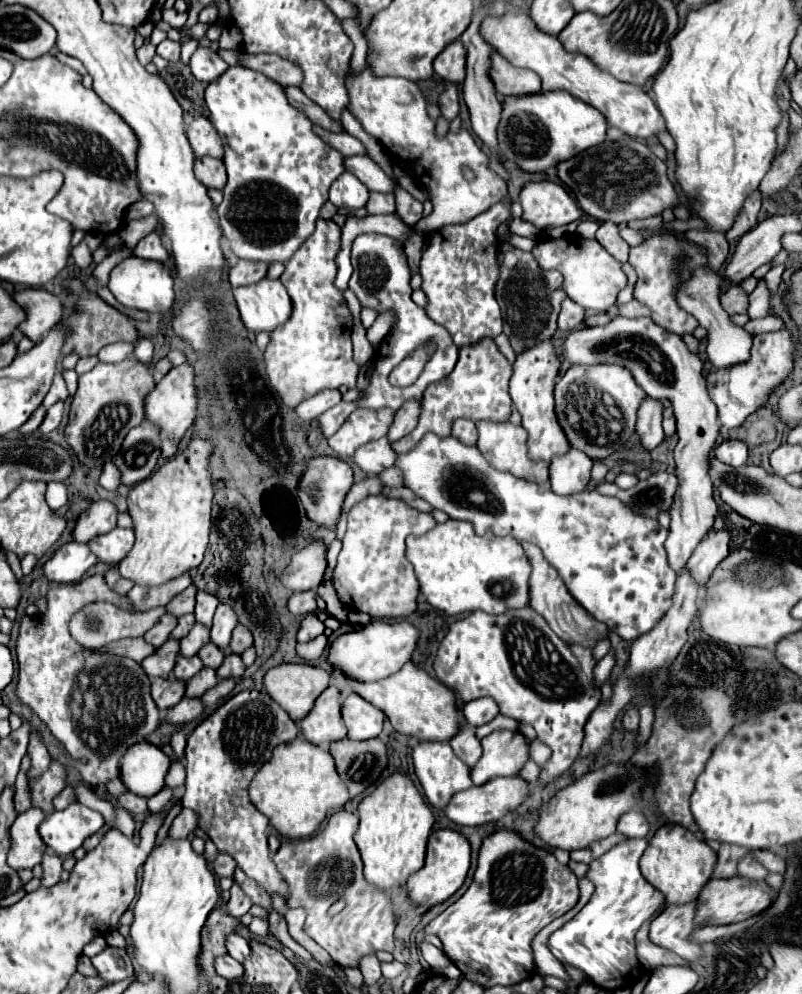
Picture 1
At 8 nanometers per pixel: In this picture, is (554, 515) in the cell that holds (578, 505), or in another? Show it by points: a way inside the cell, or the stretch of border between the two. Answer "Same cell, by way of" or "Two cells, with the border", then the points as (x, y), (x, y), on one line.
Same cell, by way of (565, 507)

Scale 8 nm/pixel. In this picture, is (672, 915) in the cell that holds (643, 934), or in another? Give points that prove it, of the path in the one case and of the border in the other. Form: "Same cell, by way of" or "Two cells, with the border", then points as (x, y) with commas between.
Two cells, with the border (652, 921), (649, 938), (655, 944), (675, 952), (677, 956), (680, 956), (686, 962), (686, 965)

